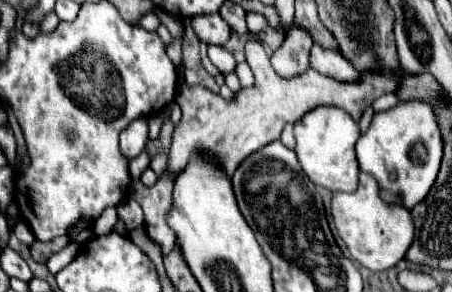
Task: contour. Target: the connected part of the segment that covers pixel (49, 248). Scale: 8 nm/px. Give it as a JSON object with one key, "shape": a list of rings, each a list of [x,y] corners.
{"shape":[[[58,238],[50,240],[50,242],[40,242],[40,240],[34,240],[30,244],[30,254],[36,262],[46,262],[52,254],[56,254],[58,250],[62,250],[66,244],[58,244]]]}

